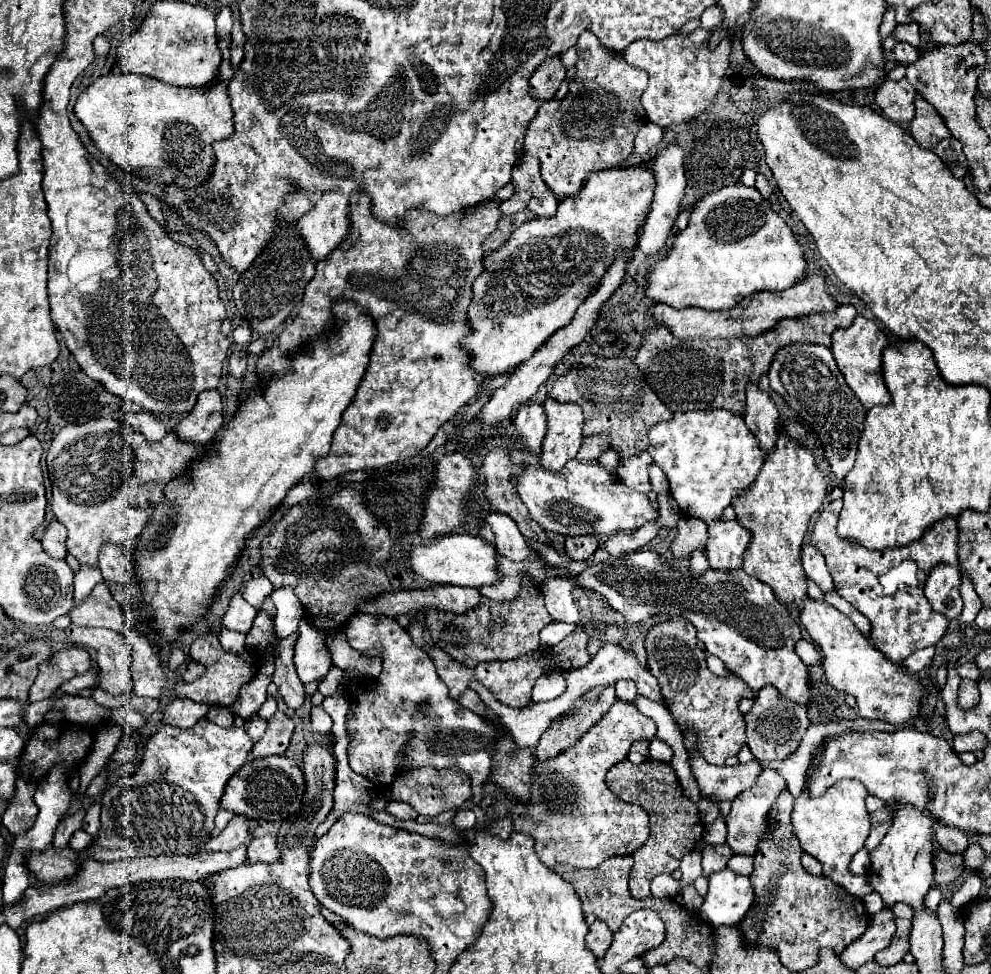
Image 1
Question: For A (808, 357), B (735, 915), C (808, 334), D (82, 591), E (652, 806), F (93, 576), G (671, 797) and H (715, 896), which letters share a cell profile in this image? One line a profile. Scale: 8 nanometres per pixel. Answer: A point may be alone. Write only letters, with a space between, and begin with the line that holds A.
A
B H
C
D F
E G

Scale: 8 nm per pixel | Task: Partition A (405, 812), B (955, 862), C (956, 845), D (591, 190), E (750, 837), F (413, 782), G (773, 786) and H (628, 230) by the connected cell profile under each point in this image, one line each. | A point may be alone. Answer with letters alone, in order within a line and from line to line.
A
B
C
D H
E G
F

